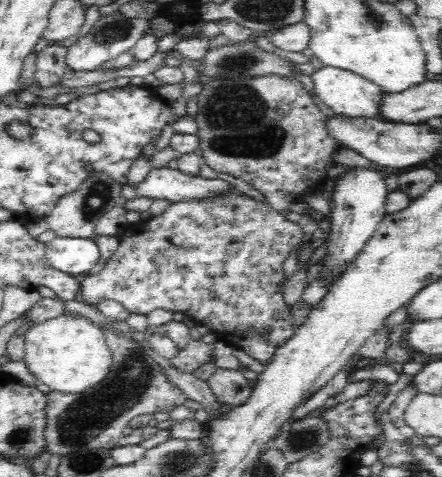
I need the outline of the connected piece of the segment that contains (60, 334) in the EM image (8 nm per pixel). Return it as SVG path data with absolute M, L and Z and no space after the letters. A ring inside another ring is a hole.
M65 313L33 325L25 333L25 355L23 361L39 382L48 385L52 392L82 393L98 385L110 373L112 352L106 344L101 327L88 317L76 313Z

